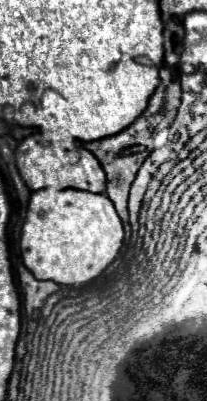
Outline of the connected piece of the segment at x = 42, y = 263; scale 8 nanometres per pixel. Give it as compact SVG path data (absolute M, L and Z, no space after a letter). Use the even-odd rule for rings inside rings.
M40 189L29 199L20 237L24 265L36 279L82 285L96 279L118 255L124 239L122 221L106 195L78 189Z

